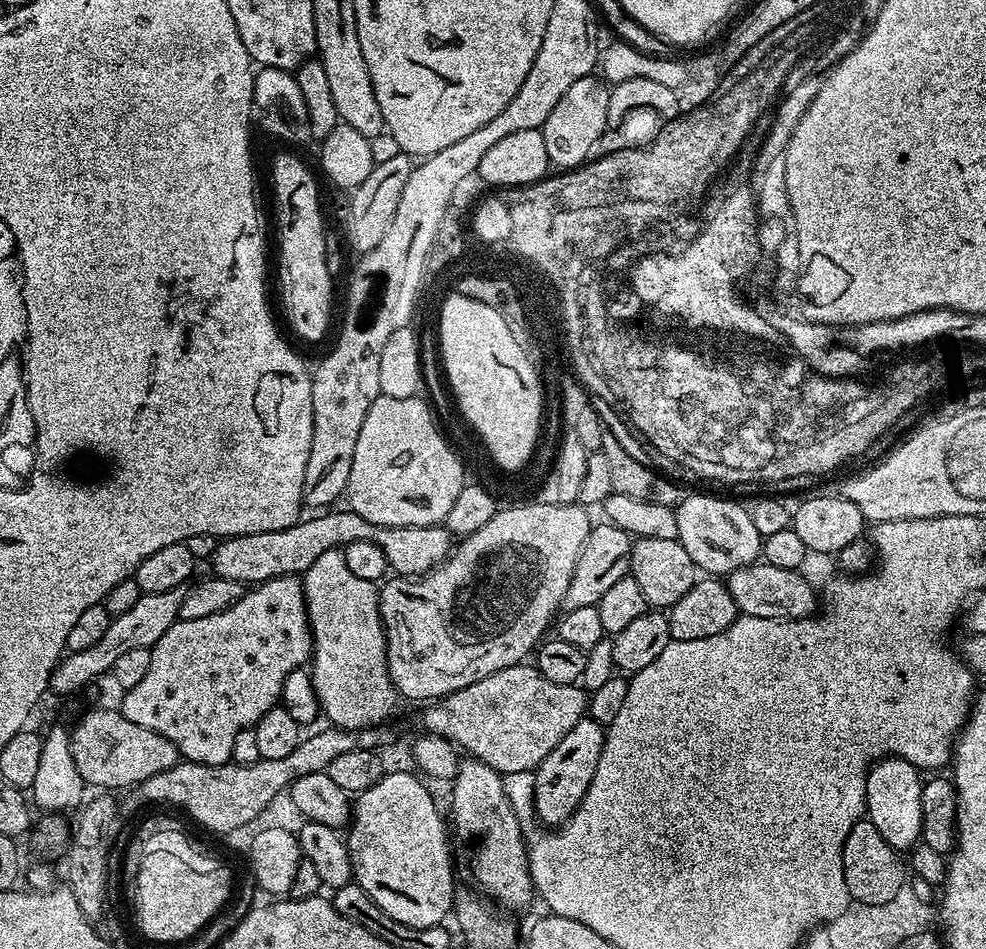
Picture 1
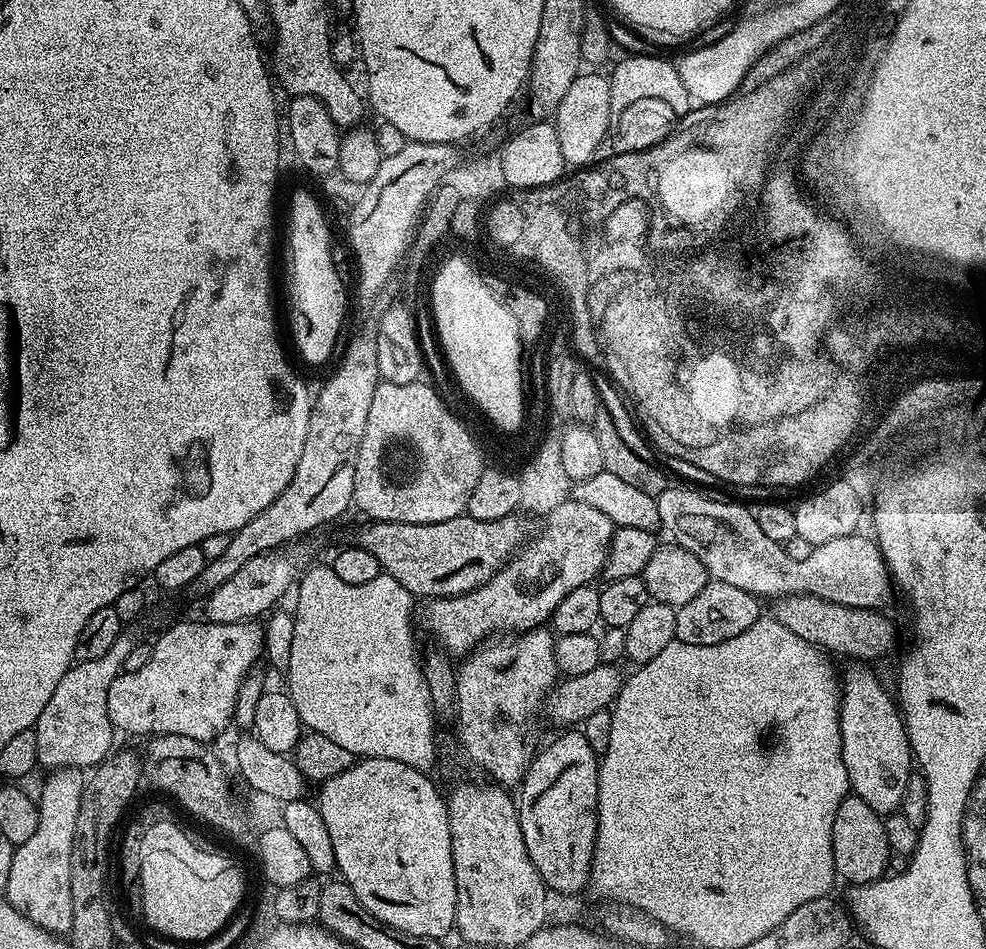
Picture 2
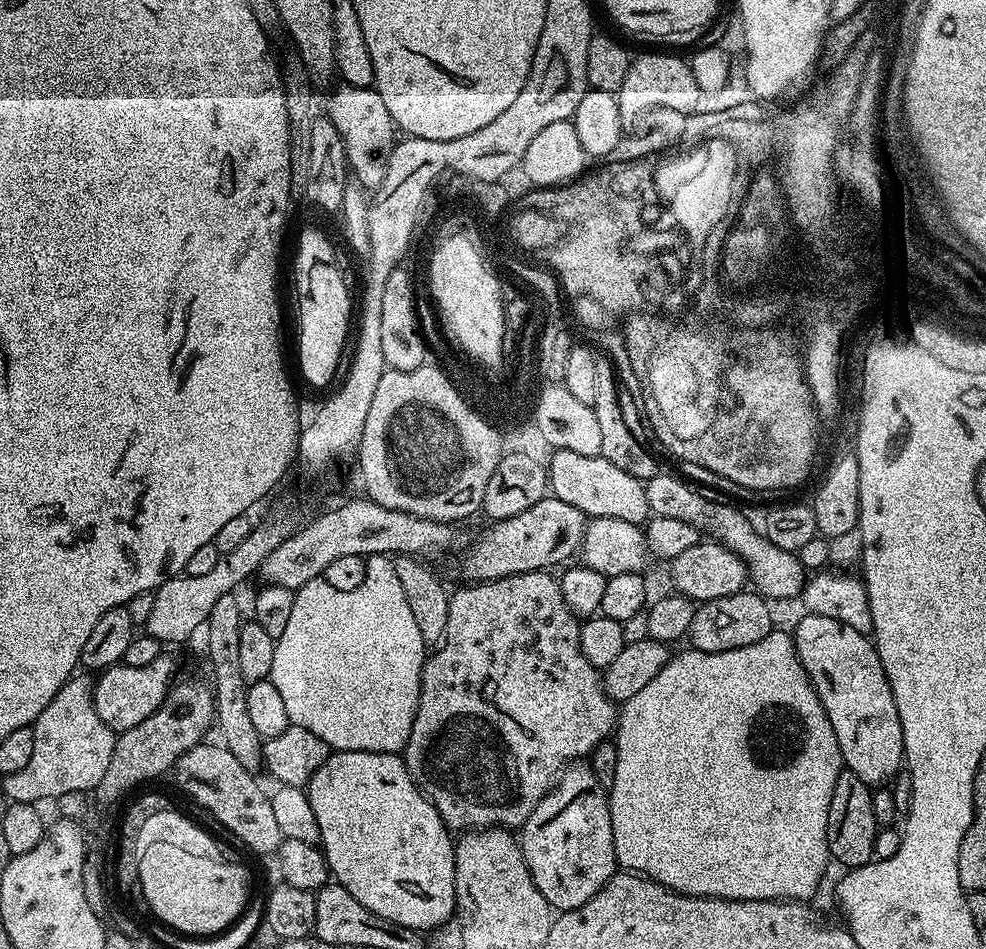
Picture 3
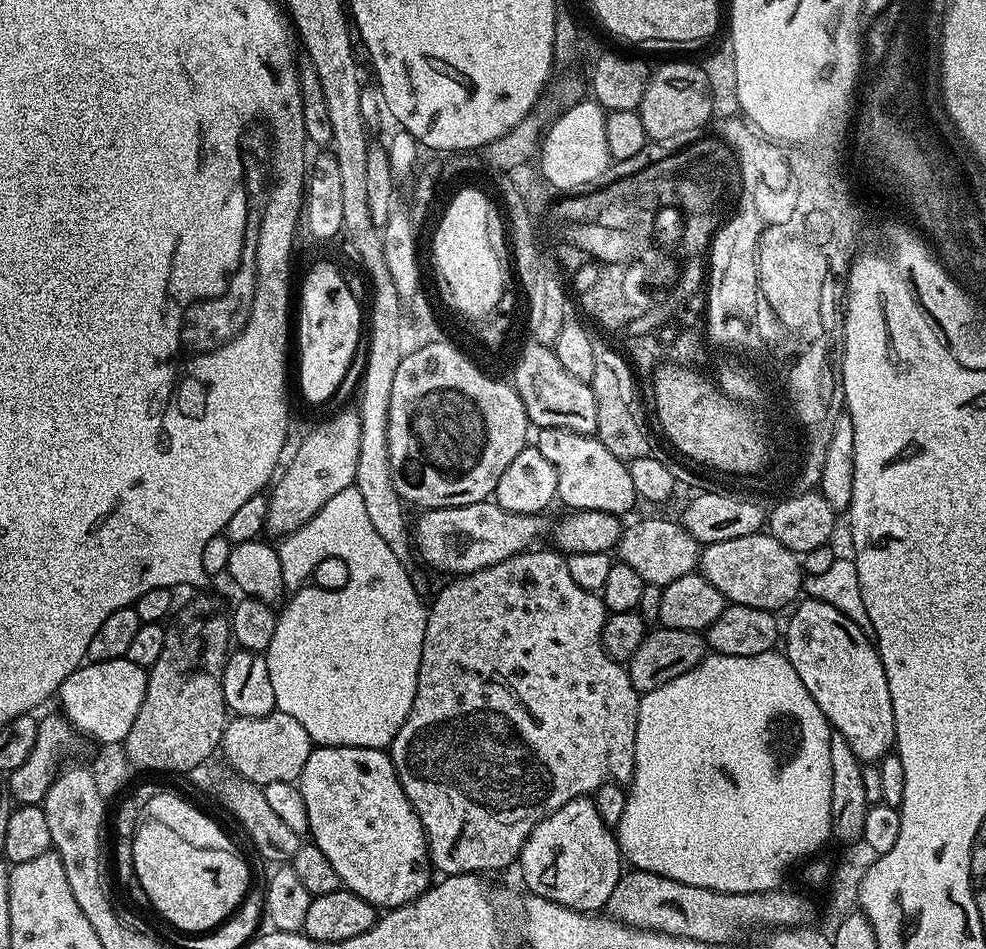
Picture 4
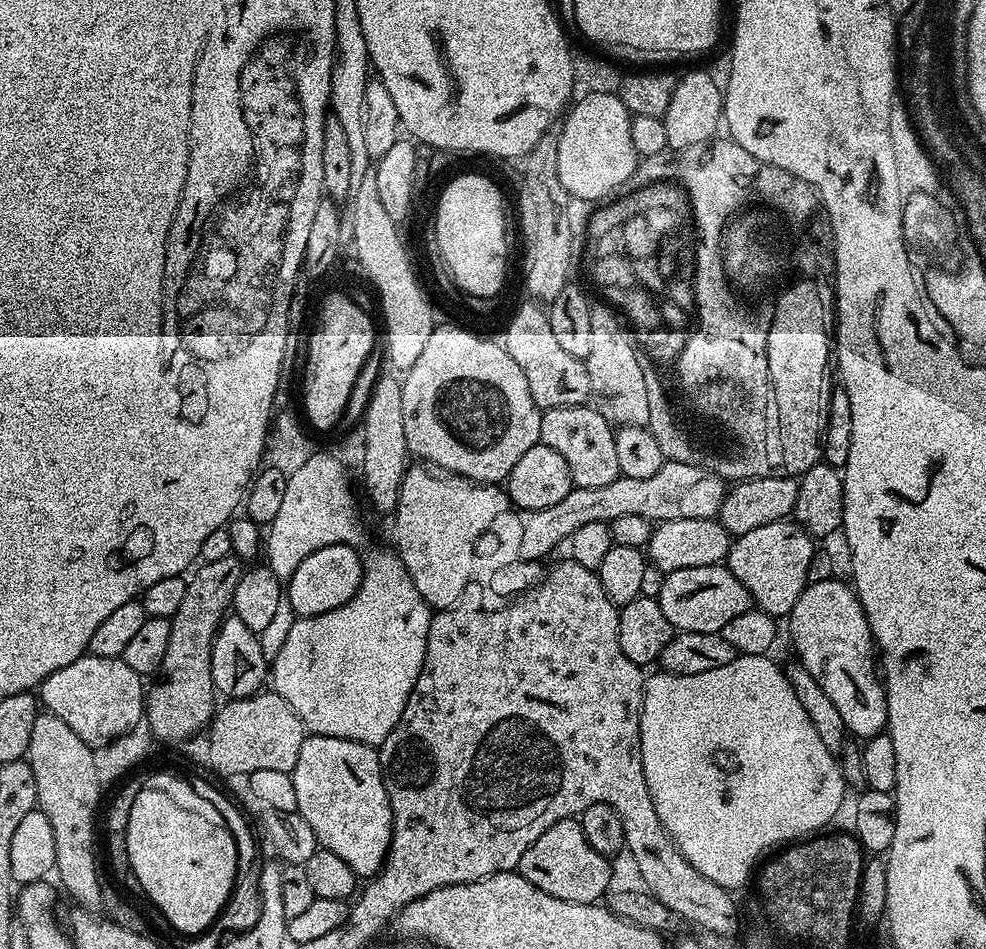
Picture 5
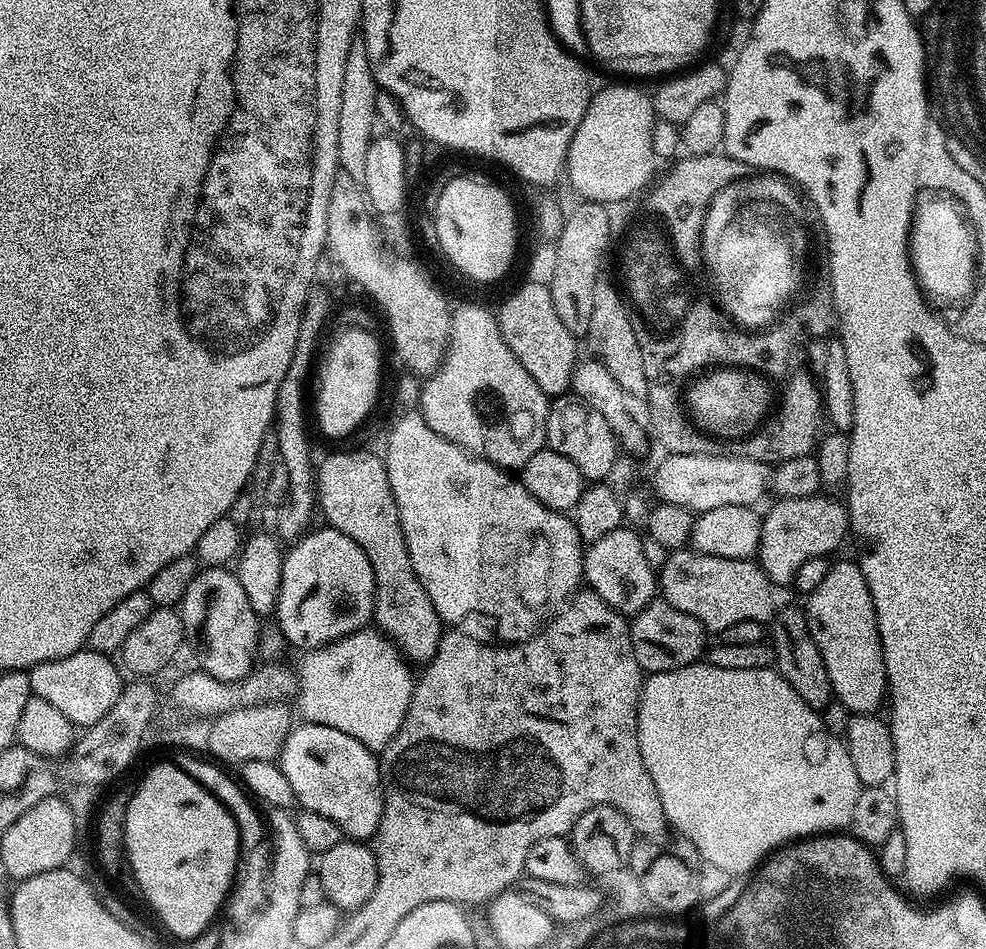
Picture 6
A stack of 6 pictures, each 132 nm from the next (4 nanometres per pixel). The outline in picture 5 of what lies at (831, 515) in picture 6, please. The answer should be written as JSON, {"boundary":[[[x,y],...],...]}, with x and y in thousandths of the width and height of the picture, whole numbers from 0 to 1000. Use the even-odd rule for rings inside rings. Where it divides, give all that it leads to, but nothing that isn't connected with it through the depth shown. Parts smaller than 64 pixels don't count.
{"boundary":[[[800,546],[789,550],[777,550],[758,563],[745,566],[738,577],[736,596],[757,617],[764,630],[766,640],[773,645],[780,645],[788,651],[798,650],[805,634],[820,614],[822,592],[830,577],[826,567],[806,547]]]}

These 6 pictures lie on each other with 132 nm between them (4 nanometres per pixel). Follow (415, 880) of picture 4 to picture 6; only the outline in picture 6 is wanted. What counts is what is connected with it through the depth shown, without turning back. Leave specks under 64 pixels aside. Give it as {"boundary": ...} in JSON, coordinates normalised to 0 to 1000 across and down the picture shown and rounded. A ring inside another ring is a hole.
{"boundary":[[[304,761],[290,778],[282,798],[286,816],[290,816],[300,838],[300,847],[309,856],[327,858],[343,866],[350,882],[373,887],[385,875],[389,857],[389,832],[385,824],[385,803],[363,778],[339,769],[339,765],[323,765]]]}

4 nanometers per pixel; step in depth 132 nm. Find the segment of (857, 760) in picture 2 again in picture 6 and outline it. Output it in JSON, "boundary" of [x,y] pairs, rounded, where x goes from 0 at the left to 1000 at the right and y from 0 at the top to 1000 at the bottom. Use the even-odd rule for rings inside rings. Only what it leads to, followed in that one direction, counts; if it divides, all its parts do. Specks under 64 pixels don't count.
{"boundary":[[[867,589],[852,590],[841,597],[836,612],[830,622],[818,625],[817,644],[819,659],[826,677],[830,677],[830,685],[838,698],[838,710],[842,710],[844,727],[849,739],[857,742],[864,752],[888,752],[894,748],[892,741],[898,741],[901,728],[901,711],[895,689],[895,677],[890,668],[890,655],[886,634],[882,630],[882,622],[878,609],[874,605],[871,593]]]}

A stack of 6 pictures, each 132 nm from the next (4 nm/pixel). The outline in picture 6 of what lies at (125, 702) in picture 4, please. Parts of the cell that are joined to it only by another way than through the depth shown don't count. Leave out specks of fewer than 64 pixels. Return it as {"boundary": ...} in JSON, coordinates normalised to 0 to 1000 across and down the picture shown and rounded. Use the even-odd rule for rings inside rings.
{"boundary":[[[82,685],[62,695],[44,695],[28,708],[32,731],[39,736],[47,736],[51,744],[63,748],[63,752],[67,752],[74,765],[89,768],[106,756],[121,736],[124,726],[123,705],[120,700],[118,705],[114,695],[117,694],[113,690],[92,685]]]}

